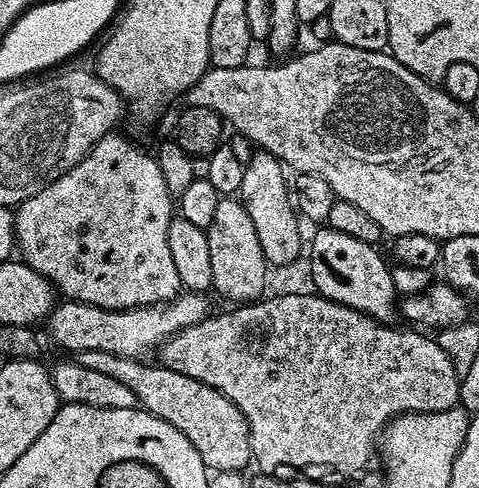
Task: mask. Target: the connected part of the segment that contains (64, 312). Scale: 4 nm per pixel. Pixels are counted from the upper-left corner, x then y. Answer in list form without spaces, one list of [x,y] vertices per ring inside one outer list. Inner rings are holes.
[[[182,292],[169,302],[154,306],[140,306],[130,310],[108,310],[82,302],[68,300],[54,305],[49,312],[47,327],[49,334],[65,350],[74,355],[79,352],[111,352],[115,356],[125,356],[138,360],[148,359],[149,350],[156,351],[175,332],[191,324],[199,324],[210,313],[209,302],[201,294]]]

